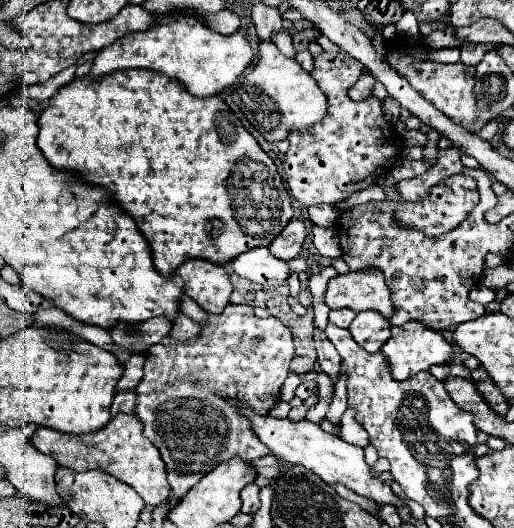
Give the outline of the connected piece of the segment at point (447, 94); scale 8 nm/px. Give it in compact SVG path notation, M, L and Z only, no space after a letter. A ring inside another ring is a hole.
M399 53L399 57L387 57L387 61L401 77L405 77L411 83L411 87L417 93L421 93L429 103L433 103L449 119L457 121L457 125L463 125L467 131L477 133L491 119L497 117L495 113L485 113L483 109L477 107L477 99L475 99L475 93L473 93L475 67L467 67L463 63L443 65L443 63L435 63L435 61L413 61L409 55L403 55L403 53Z

